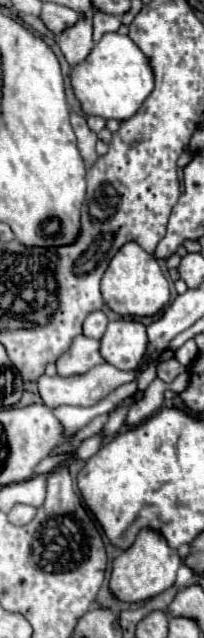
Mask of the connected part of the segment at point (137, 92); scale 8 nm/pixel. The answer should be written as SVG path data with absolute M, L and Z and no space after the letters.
M104 34L102 40L92 48L88 58L72 68L72 88L80 100L86 116L100 116L104 120L128 120L138 112L146 96L152 92L154 78L142 50L120 34Z

